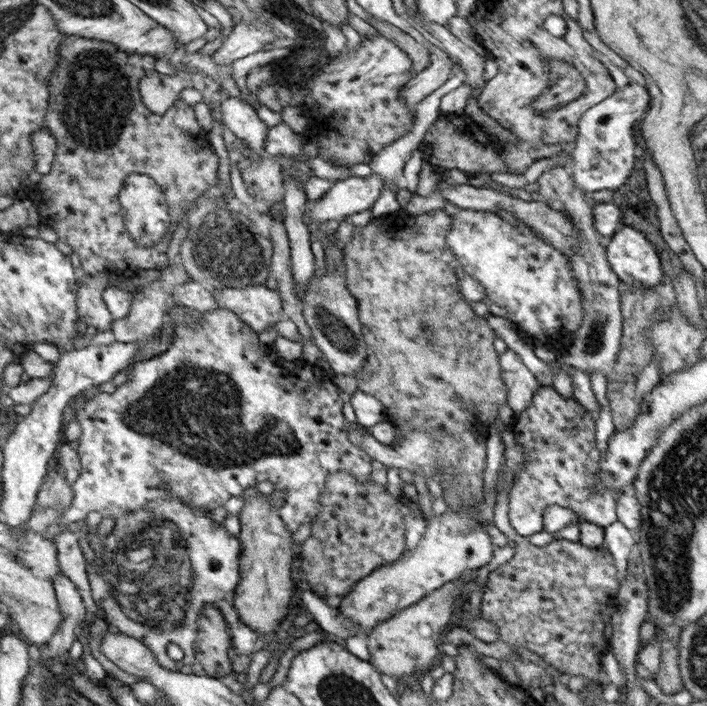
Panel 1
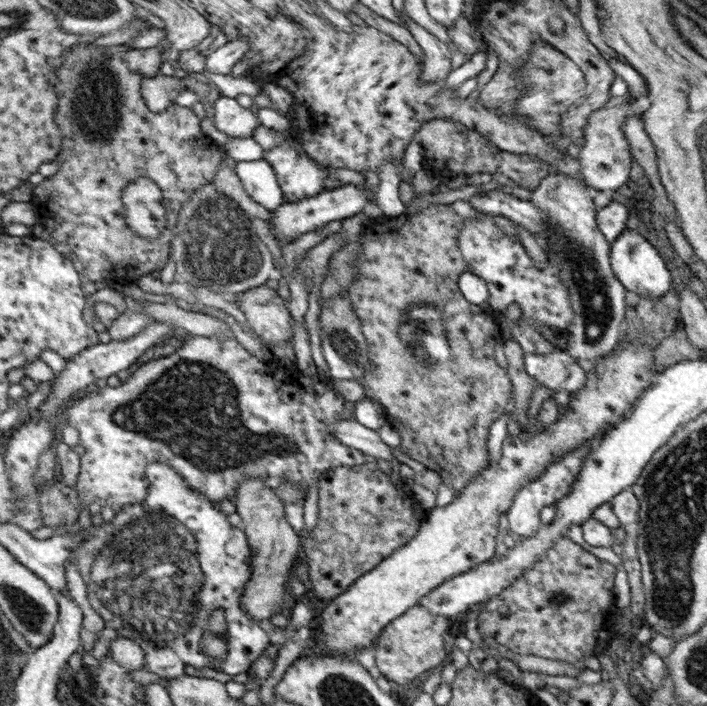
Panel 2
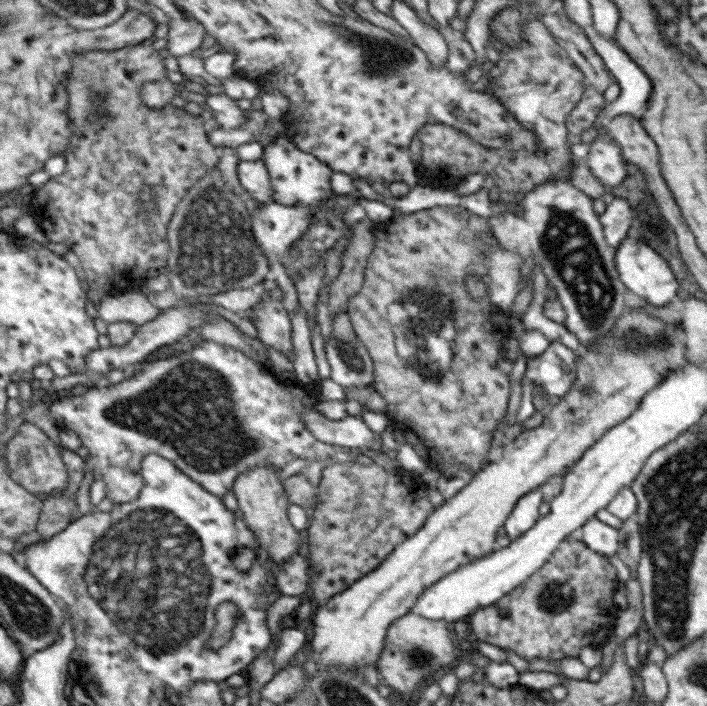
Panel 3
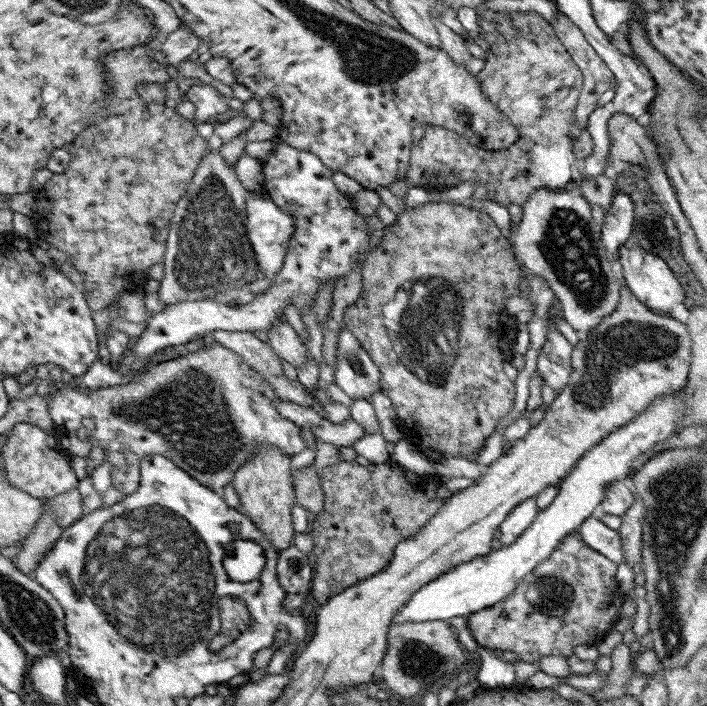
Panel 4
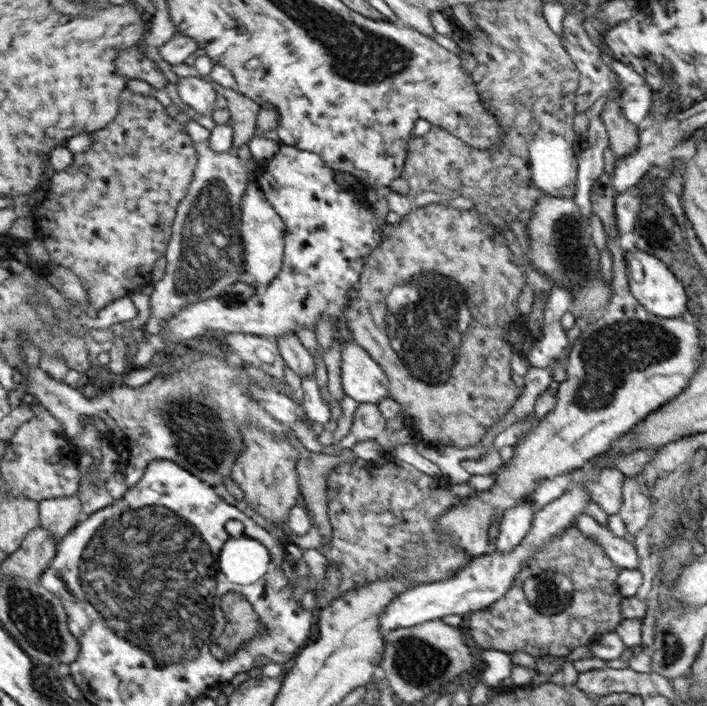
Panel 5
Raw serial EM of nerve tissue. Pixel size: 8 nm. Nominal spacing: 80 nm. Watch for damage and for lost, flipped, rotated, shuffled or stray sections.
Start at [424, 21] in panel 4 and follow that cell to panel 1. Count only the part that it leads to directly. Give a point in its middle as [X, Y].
[440, 69]

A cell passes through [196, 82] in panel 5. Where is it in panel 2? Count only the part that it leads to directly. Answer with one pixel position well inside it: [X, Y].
[238, 122]

